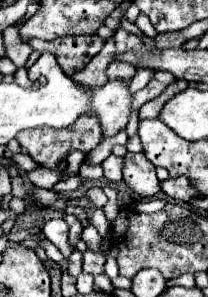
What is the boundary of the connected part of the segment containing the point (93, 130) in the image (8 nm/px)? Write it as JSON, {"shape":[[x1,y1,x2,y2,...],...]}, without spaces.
{"shape":[[80,115,72,127,66,129,50,129,38,127,20,131,16,135,18,143,30,153,30,157,50,171,58,171,58,163,66,161,70,151,90,153,98,147,102,139,100,121,90,115]]}

